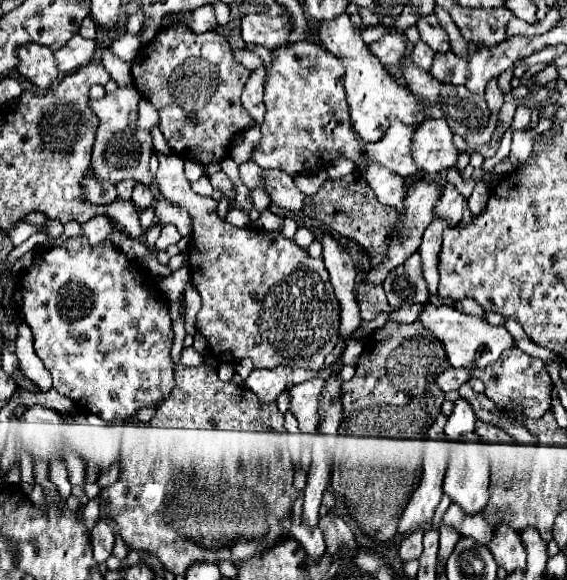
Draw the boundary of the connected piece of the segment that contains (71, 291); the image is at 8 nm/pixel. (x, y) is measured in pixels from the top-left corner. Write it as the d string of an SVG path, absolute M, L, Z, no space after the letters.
M79 235L79 237L69 237L65 241L61 241L59 245L55 245L53 249L47 249L43 253L39 253L33 261L33 265L25 271L23 277L23 317L27 321L27 325L33 331L35 337L35 353L41 357L45 369L51 373L53 377L53 389L59 395L69 397L71 401L79 403L81 407L85 407L87 411L99 415L103 421L111 421L111 423L123 423L125 419L129 419L131 415L135 415L141 407L151 407L155 403L159 403L161 399L165 399L171 393L171 387L175 387L173 381L173 361L171 361L171 345L173 345L173 329L171 329L171 317L169 317L169 305L165 303L165 297L151 285L147 275L141 275L141 267L137 261L131 261L123 255L123 251L119 251L113 243L99 243L99 245L91 245L87 241L87 237Z

